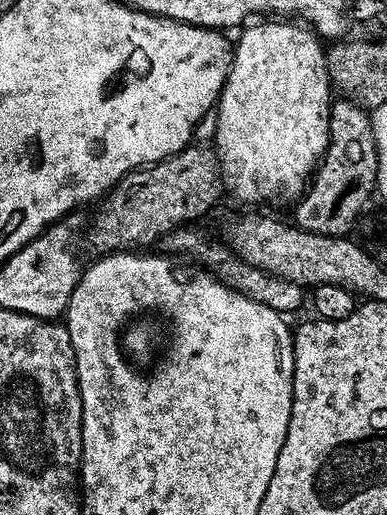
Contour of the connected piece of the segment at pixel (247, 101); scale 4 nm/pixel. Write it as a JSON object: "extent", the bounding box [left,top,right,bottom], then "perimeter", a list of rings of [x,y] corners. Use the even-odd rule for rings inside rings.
{"extent":[213,20,333,202],"perimeter":[[[259,20],[251,25],[233,46],[227,83],[217,103],[213,149],[223,168],[226,189],[241,201],[261,202],[272,196],[295,198],[306,191],[319,169],[331,135],[333,87],[327,75],[325,46],[314,30],[291,20]]]}

